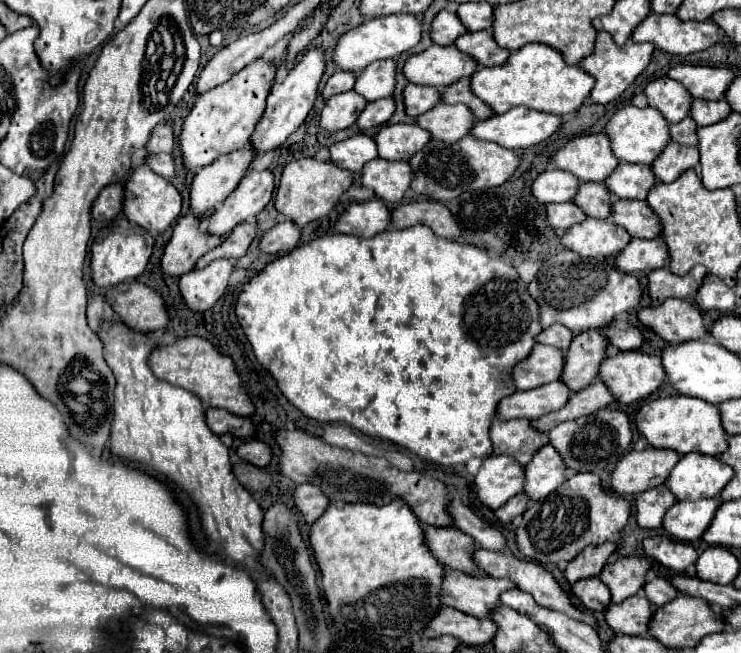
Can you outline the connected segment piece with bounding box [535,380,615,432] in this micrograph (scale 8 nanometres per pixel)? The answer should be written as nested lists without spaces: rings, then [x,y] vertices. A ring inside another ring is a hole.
[[[597,380],[593,384],[589,384],[585,390],[581,392],[575,392],[571,396],[571,400],[561,408],[561,410],[555,410],[555,412],[549,412],[545,414],[543,418],[539,418],[535,422],[535,428],[539,428],[541,432],[549,432],[551,428],[555,428],[557,424],[561,422],[567,422],[567,420],[577,420],[581,416],[587,416],[587,414],[593,414],[597,410],[603,410],[607,406],[611,406],[615,402],[613,394],[607,390],[607,386]]]

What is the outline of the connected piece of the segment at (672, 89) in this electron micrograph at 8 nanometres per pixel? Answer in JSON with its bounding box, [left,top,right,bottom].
[645,76,693,124]

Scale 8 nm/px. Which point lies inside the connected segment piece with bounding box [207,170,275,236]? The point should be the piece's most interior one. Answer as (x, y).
(253, 194)

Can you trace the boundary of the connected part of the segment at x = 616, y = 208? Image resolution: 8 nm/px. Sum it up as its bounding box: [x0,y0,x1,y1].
[613,200,659,238]

